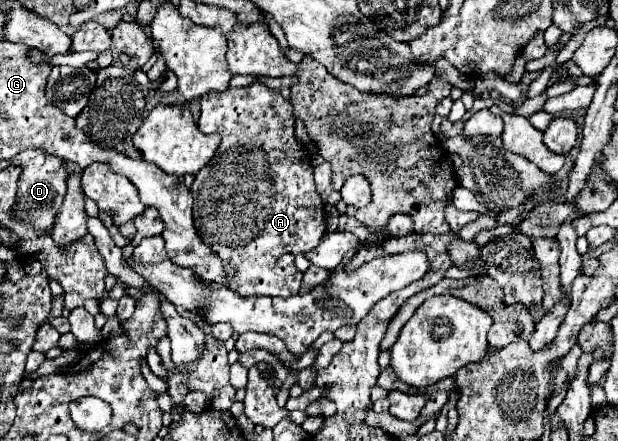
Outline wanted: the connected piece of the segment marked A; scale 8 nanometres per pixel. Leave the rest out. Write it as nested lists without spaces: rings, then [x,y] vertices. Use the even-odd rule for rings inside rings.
[[[255,83],[249,87],[239,87],[239,89],[229,89],[229,91],[209,91],[201,97],[201,117],[199,117],[199,129],[203,133],[219,133],[221,135],[221,143],[217,147],[217,155],[209,161],[209,167],[203,167],[197,175],[195,181],[191,185],[191,195],[195,199],[193,203],[193,219],[195,219],[195,227],[199,231],[201,239],[217,239],[213,243],[213,251],[223,259],[225,269],[229,271],[229,287],[233,291],[237,291],[239,295],[279,295],[279,297],[291,297],[299,293],[301,287],[301,279],[303,273],[295,267],[293,259],[295,253],[303,253],[303,251],[311,251],[319,245],[321,237],[325,235],[325,211],[323,211],[323,201],[319,197],[319,193],[315,191],[315,181],[313,181],[313,165],[309,159],[307,149],[295,139],[295,113],[293,113],[293,105],[291,101],[283,99],[283,95],[275,89],[269,89],[263,83]]]

